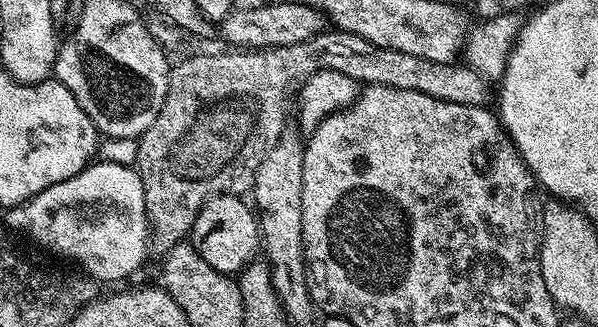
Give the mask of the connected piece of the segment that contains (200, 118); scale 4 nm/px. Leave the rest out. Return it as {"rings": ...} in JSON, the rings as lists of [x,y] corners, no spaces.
{"rings":[[[328,29],[320,33],[317,37],[309,37],[309,41],[301,41],[297,45],[288,47],[268,47],[266,49],[231,49],[228,55],[195,55],[192,59],[183,59],[171,68],[169,85],[165,93],[165,101],[161,105],[161,113],[153,117],[153,125],[145,129],[145,133],[139,136],[137,146],[139,146],[139,163],[137,170],[141,177],[143,186],[143,200],[147,210],[147,226],[149,228],[149,251],[152,256],[162,257],[173,249],[173,245],[184,242],[191,234],[191,227],[195,224],[197,213],[203,207],[204,201],[213,195],[237,195],[242,196],[243,191],[250,192],[255,185],[255,174],[265,161],[269,149],[277,145],[279,134],[283,132],[287,115],[287,90],[291,86],[302,84],[313,73],[322,71],[332,75],[344,75],[354,79],[359,85],[389,85],[395,89],[413,89],[417,93],[429,93],[429,97],[437,97],[441,101],[453,101],[457,105],[473,105],[474,107],[487,107],[490,99],[493,99],[493,83],[486,76],[480,75],[477,69],[467,66],[466,62],[456,61],[454,63],[442,63],[441,61],[425,61],[425,57],[413,57],[410,53],[397,53],[397,49],[385,49],[381,45],[373,45],[373,41],[365,41],[365,37],[357,37],[357,33],[340,31],[338,29]]]}

